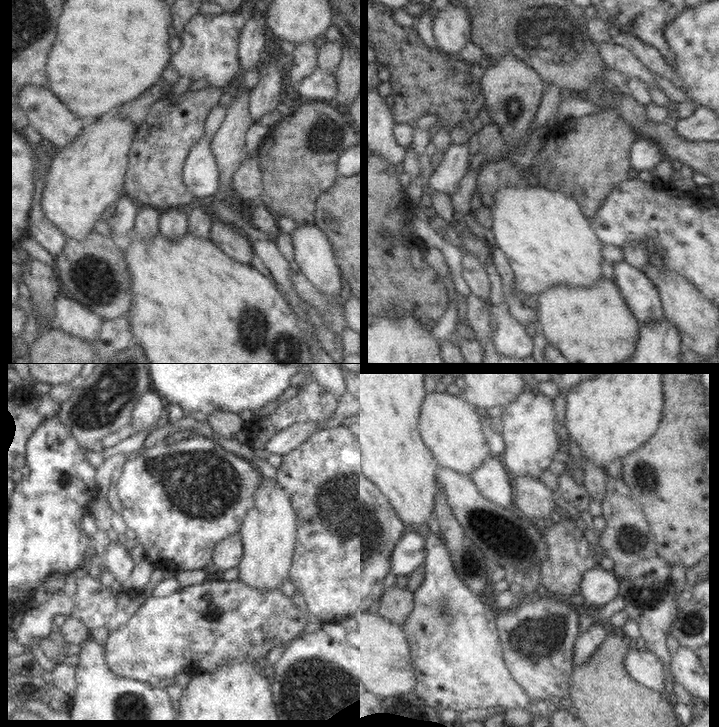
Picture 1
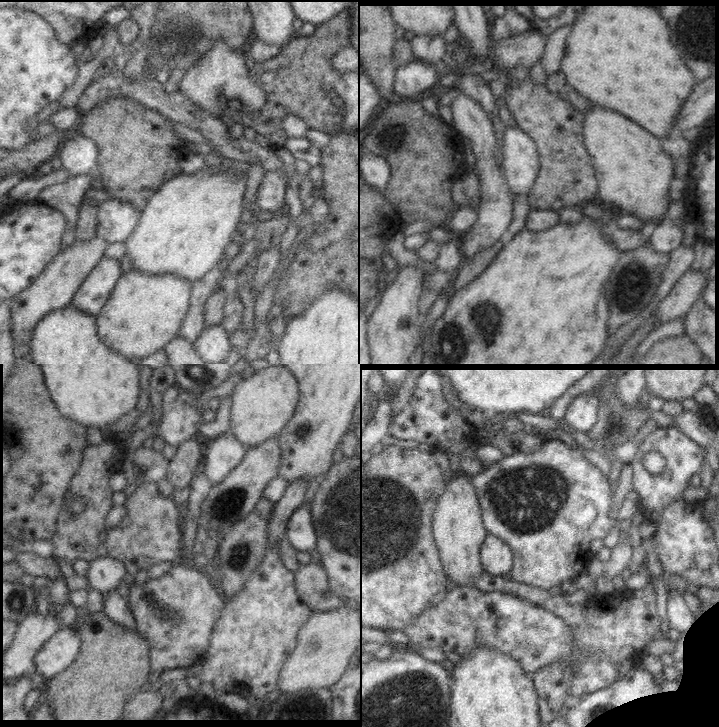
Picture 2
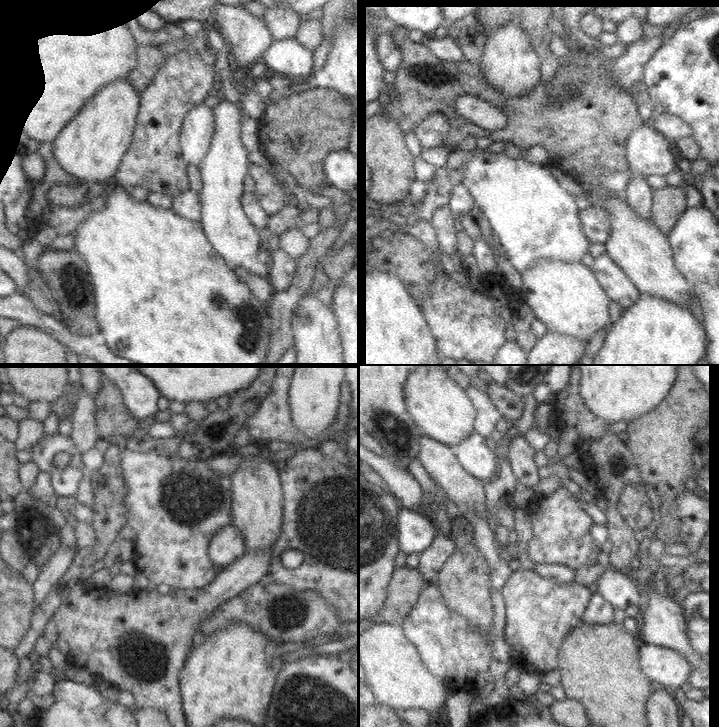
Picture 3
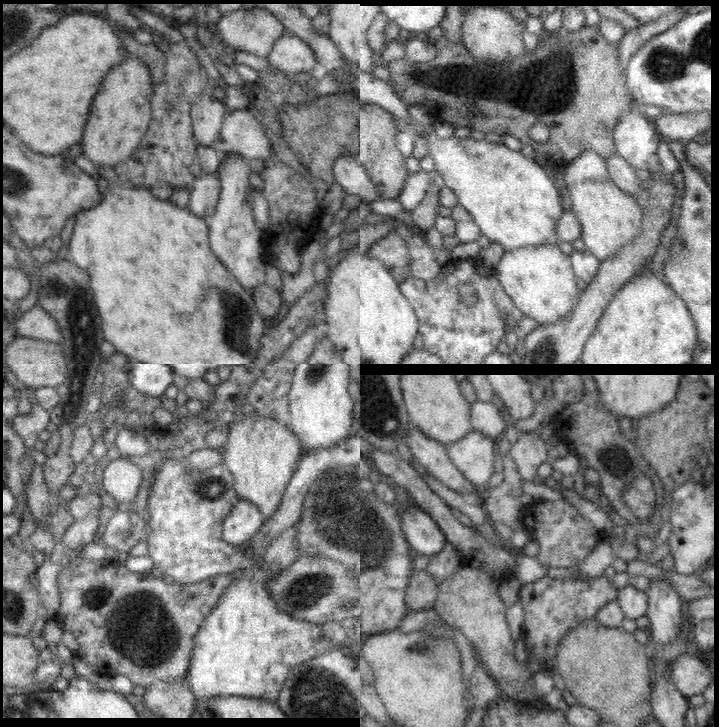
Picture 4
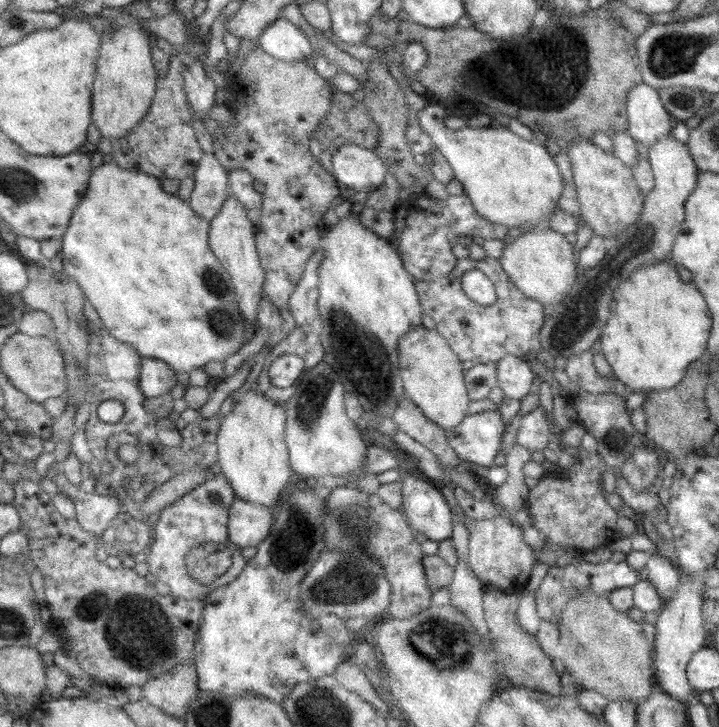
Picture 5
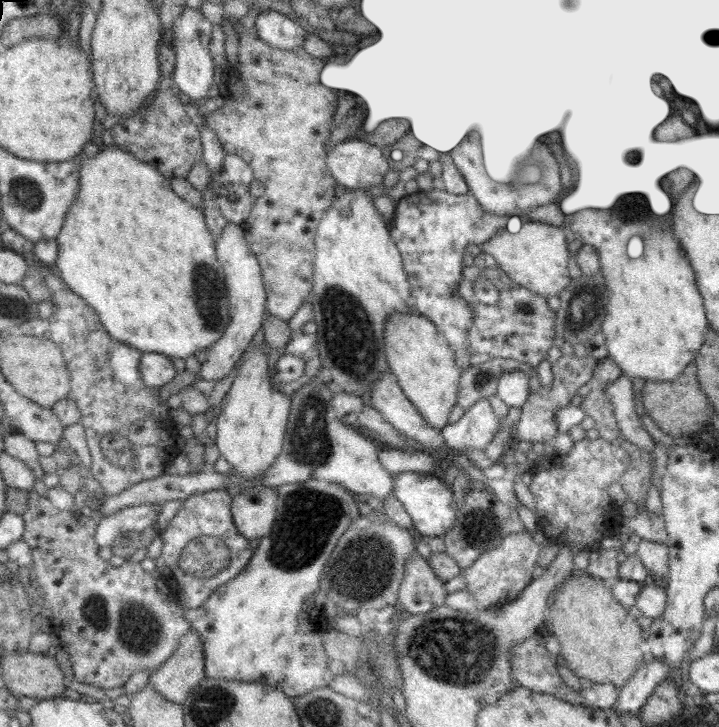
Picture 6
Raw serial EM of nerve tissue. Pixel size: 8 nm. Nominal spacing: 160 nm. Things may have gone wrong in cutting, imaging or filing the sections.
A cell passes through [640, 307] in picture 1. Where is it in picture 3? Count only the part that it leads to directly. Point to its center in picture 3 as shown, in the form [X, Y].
[619, 290]

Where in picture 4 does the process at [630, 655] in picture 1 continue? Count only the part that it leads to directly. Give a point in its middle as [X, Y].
[690, 675]

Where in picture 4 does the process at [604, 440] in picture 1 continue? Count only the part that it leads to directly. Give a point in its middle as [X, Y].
[645, 336]

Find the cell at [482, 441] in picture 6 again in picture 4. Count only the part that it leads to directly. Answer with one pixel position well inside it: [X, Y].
[474, 456]

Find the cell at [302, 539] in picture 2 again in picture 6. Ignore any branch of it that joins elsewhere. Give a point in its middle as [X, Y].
[428, 501]

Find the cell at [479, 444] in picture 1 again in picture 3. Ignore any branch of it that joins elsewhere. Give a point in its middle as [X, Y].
[443, 412]

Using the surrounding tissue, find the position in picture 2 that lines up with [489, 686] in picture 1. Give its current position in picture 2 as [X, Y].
[221, 668]

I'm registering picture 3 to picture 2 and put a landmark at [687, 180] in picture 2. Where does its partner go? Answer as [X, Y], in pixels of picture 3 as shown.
[24, 174]

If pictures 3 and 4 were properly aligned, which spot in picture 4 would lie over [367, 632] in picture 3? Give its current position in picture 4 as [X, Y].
[372, 641]

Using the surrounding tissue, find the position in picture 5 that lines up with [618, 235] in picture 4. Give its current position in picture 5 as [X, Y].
[626, 229]

